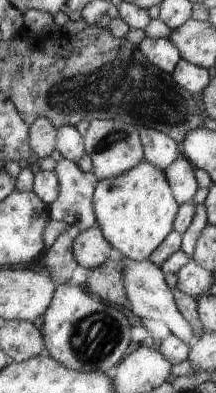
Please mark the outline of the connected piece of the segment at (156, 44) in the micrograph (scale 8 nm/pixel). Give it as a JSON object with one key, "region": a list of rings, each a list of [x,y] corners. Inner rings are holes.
{"region":[[[144,37],[138,47],[142,49],[143,56],[163,72],[172,73],[182,59],[179,49],[169,39]]]}

